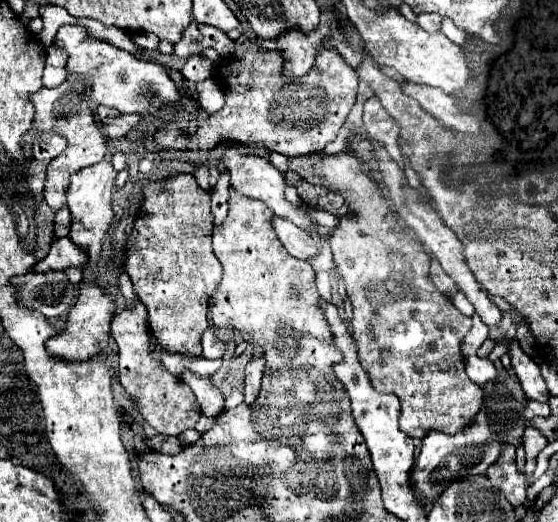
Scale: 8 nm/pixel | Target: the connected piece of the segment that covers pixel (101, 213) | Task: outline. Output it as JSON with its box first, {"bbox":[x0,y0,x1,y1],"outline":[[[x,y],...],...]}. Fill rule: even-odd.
{"bbox":[66,161,118,279],"outline":[[[100,161],[92,167],[86,167],[78,173],[74,173],[74,177],[70,177],[70,187],[66,191],[68,195],[68,207],[72,213],[72,231],[70,231],[70,239],[80,245],[82,249],[88,251],[90,261],[86,267],[82,267],[84,277],[88,279],[90,273],[96,273],[96,263],[100,259],[100,251],[102,251],[102,239],[106,235],[106,231],[110,229],[112,221],[114,221],[114,211],[112,211],[112,189],[114,189],[114,181],[116,181],[118,171],[112,167],[110,161]]]}

